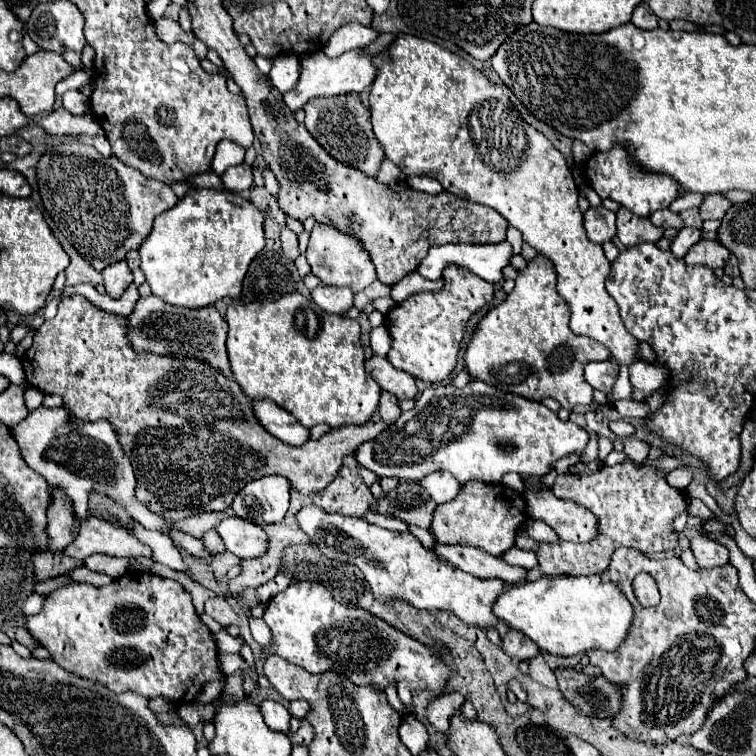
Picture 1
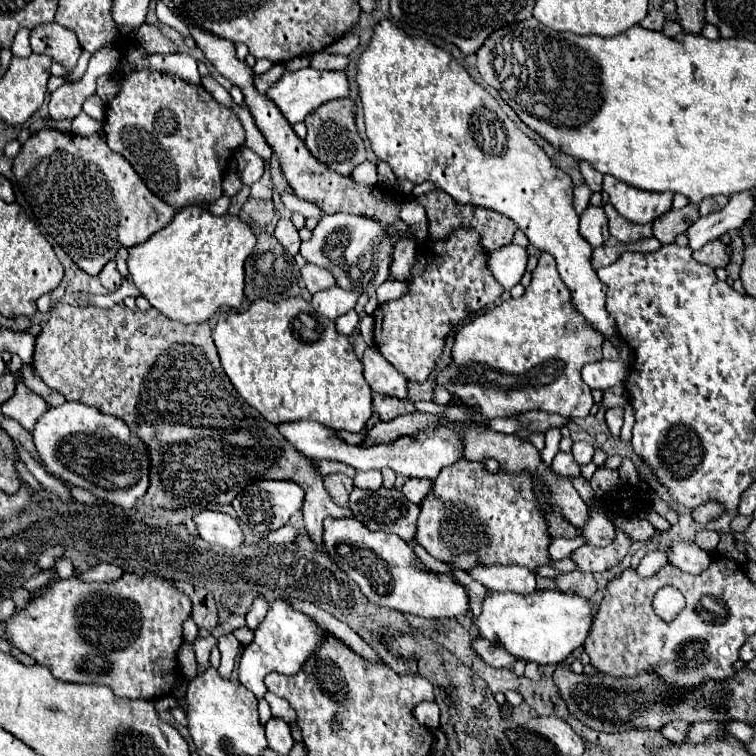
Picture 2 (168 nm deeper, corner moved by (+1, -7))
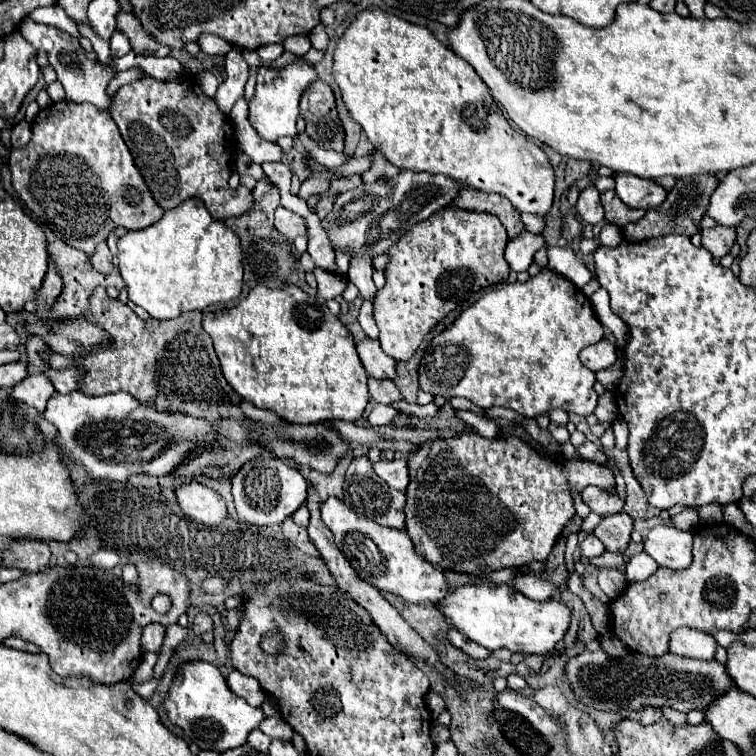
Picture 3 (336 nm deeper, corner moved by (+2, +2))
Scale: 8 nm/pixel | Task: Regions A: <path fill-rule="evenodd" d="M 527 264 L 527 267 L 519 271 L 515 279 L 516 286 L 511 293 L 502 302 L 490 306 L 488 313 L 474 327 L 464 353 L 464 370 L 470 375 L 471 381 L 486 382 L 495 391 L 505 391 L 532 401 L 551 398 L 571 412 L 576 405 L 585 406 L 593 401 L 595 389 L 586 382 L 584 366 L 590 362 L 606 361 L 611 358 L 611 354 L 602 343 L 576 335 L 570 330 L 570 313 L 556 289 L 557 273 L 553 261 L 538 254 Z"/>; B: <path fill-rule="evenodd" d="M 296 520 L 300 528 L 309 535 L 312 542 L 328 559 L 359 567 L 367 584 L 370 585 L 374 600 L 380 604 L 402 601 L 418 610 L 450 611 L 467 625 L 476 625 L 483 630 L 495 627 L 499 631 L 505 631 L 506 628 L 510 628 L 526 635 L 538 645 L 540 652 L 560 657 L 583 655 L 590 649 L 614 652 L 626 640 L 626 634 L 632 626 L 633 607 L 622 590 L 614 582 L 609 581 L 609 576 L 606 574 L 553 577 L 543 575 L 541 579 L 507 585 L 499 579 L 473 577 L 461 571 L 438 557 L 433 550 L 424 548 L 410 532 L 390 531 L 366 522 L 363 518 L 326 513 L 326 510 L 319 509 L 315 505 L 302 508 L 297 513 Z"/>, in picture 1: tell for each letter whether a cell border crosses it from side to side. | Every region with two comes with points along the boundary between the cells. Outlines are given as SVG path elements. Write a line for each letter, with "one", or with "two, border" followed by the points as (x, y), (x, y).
A: one
B: two, border (507, 585), (492, 604), (493, 614), (507, 627)

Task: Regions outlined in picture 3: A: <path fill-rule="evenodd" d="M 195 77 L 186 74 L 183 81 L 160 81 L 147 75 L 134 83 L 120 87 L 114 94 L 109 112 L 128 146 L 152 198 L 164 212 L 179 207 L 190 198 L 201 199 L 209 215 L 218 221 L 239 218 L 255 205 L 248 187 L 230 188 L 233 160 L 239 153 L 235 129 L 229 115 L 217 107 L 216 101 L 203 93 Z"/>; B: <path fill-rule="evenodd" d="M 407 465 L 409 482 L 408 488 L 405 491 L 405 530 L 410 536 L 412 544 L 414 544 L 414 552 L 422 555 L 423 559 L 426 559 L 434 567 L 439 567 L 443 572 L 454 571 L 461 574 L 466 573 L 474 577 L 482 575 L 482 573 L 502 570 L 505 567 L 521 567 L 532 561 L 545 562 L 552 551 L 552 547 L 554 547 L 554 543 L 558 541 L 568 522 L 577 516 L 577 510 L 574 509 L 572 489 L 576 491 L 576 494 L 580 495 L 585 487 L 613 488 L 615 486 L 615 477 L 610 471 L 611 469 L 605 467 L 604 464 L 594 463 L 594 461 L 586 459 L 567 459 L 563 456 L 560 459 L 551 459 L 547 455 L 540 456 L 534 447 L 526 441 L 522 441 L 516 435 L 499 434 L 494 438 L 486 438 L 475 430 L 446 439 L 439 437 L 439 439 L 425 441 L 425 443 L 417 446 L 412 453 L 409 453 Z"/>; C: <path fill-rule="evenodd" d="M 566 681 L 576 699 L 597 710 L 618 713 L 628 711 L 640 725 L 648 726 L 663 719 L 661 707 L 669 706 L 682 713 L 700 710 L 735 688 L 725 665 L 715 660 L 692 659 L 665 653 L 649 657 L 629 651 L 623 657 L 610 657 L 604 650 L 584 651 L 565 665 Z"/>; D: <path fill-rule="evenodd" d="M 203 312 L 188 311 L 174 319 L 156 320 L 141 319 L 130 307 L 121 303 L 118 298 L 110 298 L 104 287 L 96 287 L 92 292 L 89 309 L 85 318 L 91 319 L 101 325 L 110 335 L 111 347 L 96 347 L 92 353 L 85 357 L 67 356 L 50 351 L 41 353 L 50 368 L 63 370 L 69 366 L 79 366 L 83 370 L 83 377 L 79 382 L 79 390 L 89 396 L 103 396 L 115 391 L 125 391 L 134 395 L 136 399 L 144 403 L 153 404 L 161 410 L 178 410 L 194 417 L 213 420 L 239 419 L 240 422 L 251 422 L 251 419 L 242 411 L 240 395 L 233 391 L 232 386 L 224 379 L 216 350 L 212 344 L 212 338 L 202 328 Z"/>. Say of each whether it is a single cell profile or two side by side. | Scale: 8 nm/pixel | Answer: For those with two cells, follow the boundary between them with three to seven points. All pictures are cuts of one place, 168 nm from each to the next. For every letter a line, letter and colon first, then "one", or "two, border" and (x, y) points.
A: one
B: one
C: two, border (660, 708), (643, 706), (630, 712)
D: one

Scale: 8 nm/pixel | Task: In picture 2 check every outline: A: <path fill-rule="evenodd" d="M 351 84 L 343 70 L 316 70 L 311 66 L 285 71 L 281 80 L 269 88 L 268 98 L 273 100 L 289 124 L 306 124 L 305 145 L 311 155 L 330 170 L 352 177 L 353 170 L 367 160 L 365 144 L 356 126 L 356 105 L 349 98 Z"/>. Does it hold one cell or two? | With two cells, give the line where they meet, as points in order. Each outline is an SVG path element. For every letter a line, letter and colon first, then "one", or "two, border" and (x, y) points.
A: two, border (348, 98), (331, 99), (319, 105), (304, 120)

